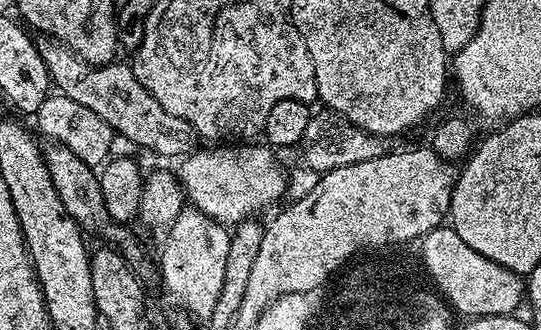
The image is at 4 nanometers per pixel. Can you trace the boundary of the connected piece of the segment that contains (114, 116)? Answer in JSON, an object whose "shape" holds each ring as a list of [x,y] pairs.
{"shape":[[[39,35],[35,39],[35,48],[37,53],[41,53],[41,61],[45,61],[45,69],[54,90],[80,105],[85,105],[90,112],[97,113],[114,134],[129,137],[139,149],[156,151],[159,155],[182,157],[196,150],[197,136],[193,125],[161,109],[161,101],[157,101],[157,97],[153,97],[153,93],[149,93],[149,89],[145,89],[145,85],[137,81],[133,69],[126,62],[112,61],[104,67],[94,67],[49,35]]]}

